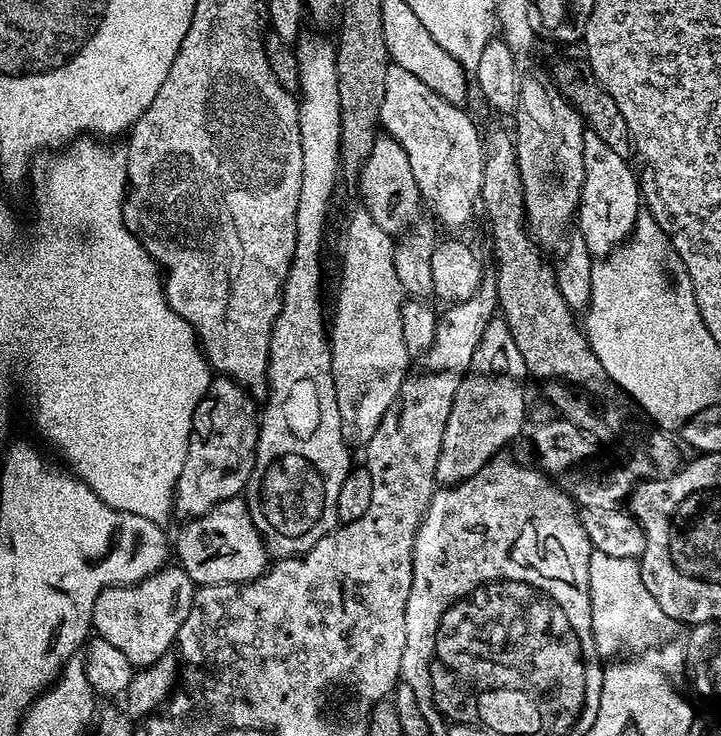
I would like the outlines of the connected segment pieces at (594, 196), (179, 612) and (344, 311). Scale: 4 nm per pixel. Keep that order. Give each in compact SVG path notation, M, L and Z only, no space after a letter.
M592 131L584 134L585 182L580 195L578 209L579 235L583 236L590 254L594 258L603 258L616 251L629 239L636 226L636 217L642 212L642 193L640 180L632 173L627 159L614 154L612 149L602 142Z
M165 566L136 584L104 588L94 602L92 628L99 639L122 650L133 669L148 668L175 645L178 630L186 622L186 614L190 614L196 590L197 585L179 566Z
M367 210L359 211L353 214L352 221L349 222L348 229L344 232L344 269L340 272L340 297L336 300L336 317L333 320L331 317L330 320L330 343L332 346L332 377L334 378L334 390L338 398L338 414L342 418L342 430L344 431L345 437L353 445L363 446L368 443L368 439L372 437L374 430L378 430L378 422L382 422L386 410L390 410L390 406L394 402L394 398L398 394L402 382L408 376L410 371L410 357L406 350L406 338L402 338L402 310L400 309L400 305L404 303L406 293L400 286L400 279L394 266L394 250L396 249L396 245L390 233L382 230L382 226L378 226L378 222L374 222L374 218Z

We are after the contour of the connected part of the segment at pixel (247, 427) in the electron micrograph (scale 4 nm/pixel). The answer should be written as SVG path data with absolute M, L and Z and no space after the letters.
M217 375L210 382L206 394L194 410L186 462L182 462L182 474L178 474L174 497L174 512L177 517L204 516L218 502L240 496L247 489L248 479L256 461L256 443L260 437L258 404L252 400L255 400L253 393L243 388L238 381L231 380L229 376Z

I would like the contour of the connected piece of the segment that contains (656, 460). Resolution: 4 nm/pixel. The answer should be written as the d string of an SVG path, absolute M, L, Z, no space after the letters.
M494 130L486 136L480 197L490 220L496 258L497 305L526 362L528 376L537 376L544 383L549 402L563 419L586 430L597 441L608 443L637 477L655 478L675 472L682 464L677 441L672 441L667 431L644 428L644 409L616 385L614 378L606 374L606 366L598 362L598 354L594 354L578 323L577 313L572 311L566 298L562 298L556 268L544 261L545 253L532 239L525 218L525 194L515 141L502 130Z

